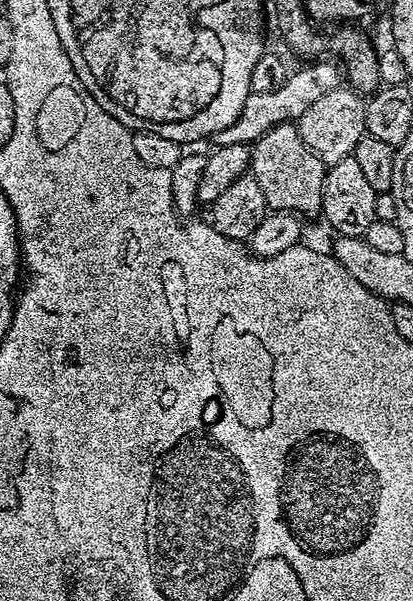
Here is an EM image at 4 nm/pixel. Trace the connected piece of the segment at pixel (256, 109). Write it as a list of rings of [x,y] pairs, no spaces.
[[[323,60],[314,61],[317,63],[309,64],[297,72],[292,71],[286,81],[276,89],[263,93],[251,92],[246,97],[237,120],[229,128],[222,129],[221,132],[215,134],[213,136],[214,143],[218,146],[239,143],[253,144],[259,136],[271,130],[272,127],[298,121],[306,108],[309,108],[310,104],[319,100],[325,93],[340,89],[343,82],[343,72],[340,65],[338,68],[333,62],[319,61]]]

